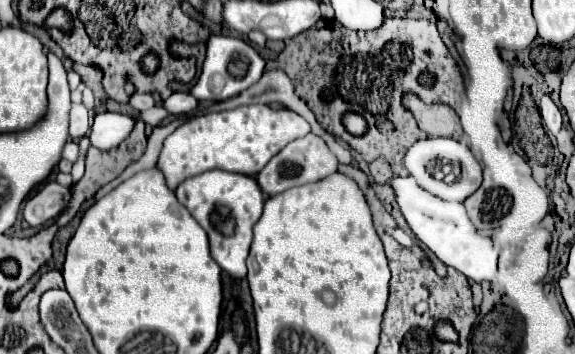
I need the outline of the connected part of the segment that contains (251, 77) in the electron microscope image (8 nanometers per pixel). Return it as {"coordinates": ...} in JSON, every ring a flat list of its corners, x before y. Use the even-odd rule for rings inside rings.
{"coordinates":[[211,34,207,40,207,58,203,62,203,70,201,76,197,80,197,84,191,88,191,94,201,100,201,102,221,102,227,98,233,98,237,94,241,94,245,88,249,88,251,84,255,84,265,68,265,60,257,54,257,50,233,36,223,36,223,34],[235,56,243,56,245,60,245,70,243,72,231,72,231,62]]}

